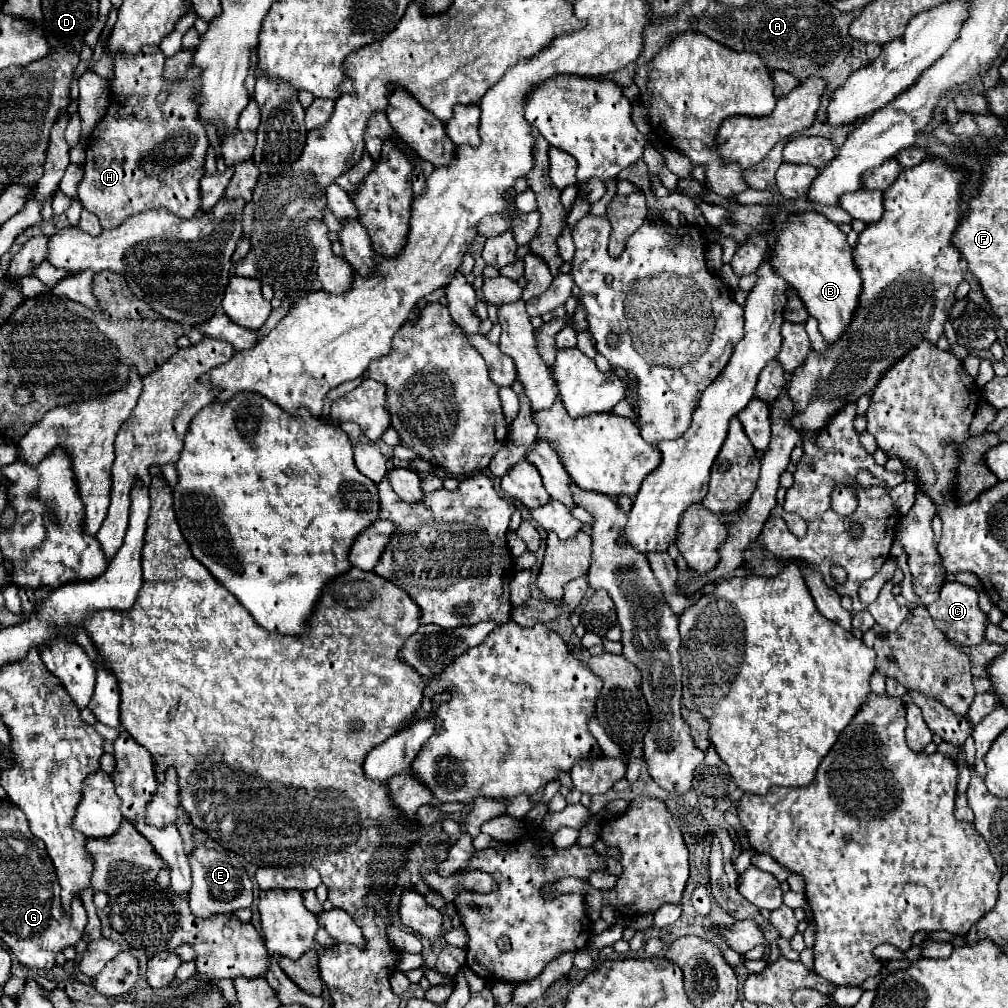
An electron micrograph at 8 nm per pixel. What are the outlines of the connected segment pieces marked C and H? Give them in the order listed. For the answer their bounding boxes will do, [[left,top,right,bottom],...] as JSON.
[[928,581,986,645],[78,47,210,229]]

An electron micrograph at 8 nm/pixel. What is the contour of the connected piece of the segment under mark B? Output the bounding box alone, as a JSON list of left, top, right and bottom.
[770,211,862,347]

